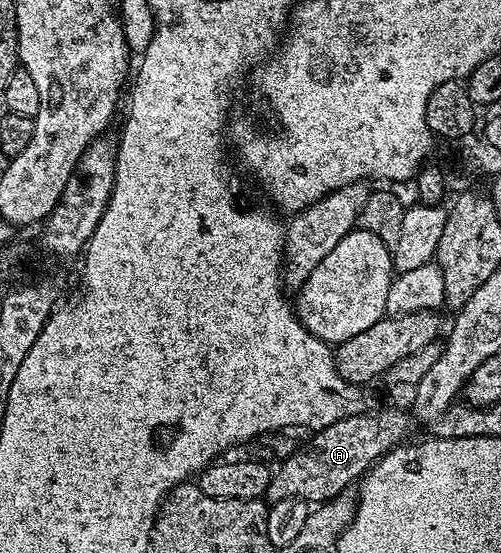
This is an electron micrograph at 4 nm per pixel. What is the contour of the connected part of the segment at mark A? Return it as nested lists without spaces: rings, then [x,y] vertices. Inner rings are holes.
[[[383,409],[380,413],[368,411],[358,413],[352,417],[341,419],[329,427],[318,430],[311,441],[304,449],[296,448],[287,457],[278,462],[279,470],[276,468],[271,475],[271,482],[265,494],[268,502],[275,502],[283,499],[293,499],[296,497],[308,503],[322,503],[331,500],[332,497],[338,497],[348,492],[347,488],[354,486],[362,478],[363,474],[390,449],[402,444],[411,433],[413,421],[410,416],[407,417],[399,409]]]

